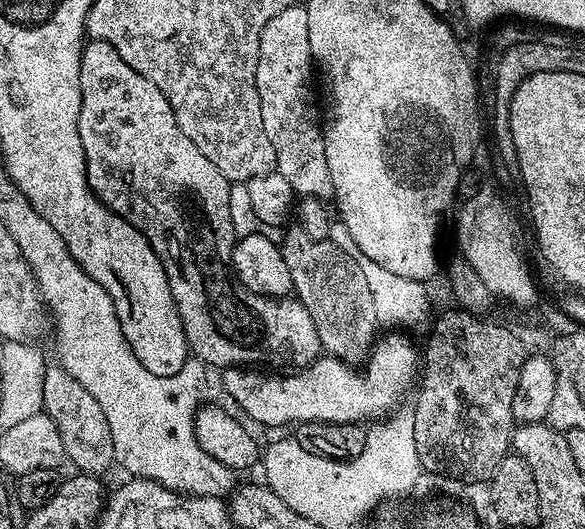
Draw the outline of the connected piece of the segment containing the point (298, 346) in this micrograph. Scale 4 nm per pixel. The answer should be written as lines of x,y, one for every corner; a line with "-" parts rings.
90,40
82,49
80,122
78,125
80,126
80,142
84,146
88,186
94,191
98,201
104,206
108,206
116,214
120,214
120,218
124,218
132,226
136,226
136,230
140,230
140,234
144,234
144,238
148,238
152,250
156,250
156,258
160,258
160,262
164,266
164,274
168,274
168,286
172,290
172,298
176,302
180,322
184,326
186,347
197,359
203,360
208,366
214,367
215,364
218,370
235,366
258,366
261,365
258,364
261,360
267,360
270,364
279,364
280,367
286,368
282,370
301,370
309,368
319,356
323,355
320,334
316,334
316,322
312,322
312,314
308,314
308,310
301,302
296,298
271,298
261,292
250,292
238,281
232,267
236,233
232,222
232,206
230,205
231,181
227,180
224,174
220,174
218,167
212,162
208,162
208,158
204,158
204,154
200,154
200,146
196,146
196,142
192,142
192,138
188,138
188,134
184,134
184,130
180,130
180,126
176,122
176,114
172,110
168,98
164,98
160,86
156,86
156,82
144,78
144,74
132,70
132,66
128,66
128,62
124,62
124,58
120,58
118,51
103,40

